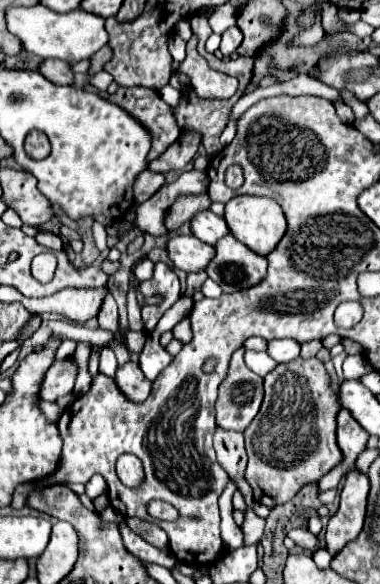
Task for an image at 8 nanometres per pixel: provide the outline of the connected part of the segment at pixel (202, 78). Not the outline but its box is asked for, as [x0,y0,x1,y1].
[177,37,237,99]

